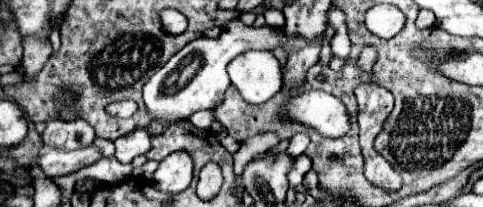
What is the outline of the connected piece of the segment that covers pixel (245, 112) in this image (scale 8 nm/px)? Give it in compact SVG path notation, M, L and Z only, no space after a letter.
M231 86L231 88L225 92L225 100L223 100L221 104L217 104L217 106L213 108L213 112L215 112L217 120L227 128L227 132L229 132L237 142L241 142L241 140L245 140L247 136L253 136L253 134L257 134L257 132L265 132L265 130L273 130L273 132L277 132L281 138L291 138L291 136L297 134L297 132L305 132L307 126L303 126L303 124L299 124L299 122L293 124L293 122L281 120L281 118L277 116L279 110L281 110L281 106L287 104L289 98L291 98L291 94L281 94L281 92L279 92L279 94L275 94L269 102L259 104L259 106L253 106L253 104L245 102L245 100L239 96L239 92L237 92L235 86Z

